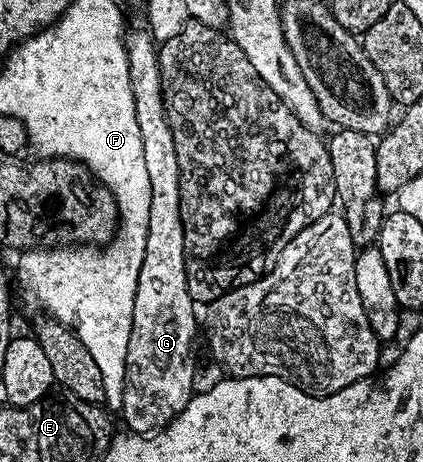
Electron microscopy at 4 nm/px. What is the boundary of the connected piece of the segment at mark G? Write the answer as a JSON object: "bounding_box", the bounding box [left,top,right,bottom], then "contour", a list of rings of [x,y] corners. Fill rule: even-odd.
{"bounding_box":[120,25,199,434],"contour":[[[141,25],[125,36],[127,61],[125,66],[131,77],[131,97],[135,105],[135,121],[139,125],[139,137],[143,137],[143,159],[147,161],[147,175],[151,177],[151,212],[147,229],[147,242],[139,281],[136,282],[135,306],[132,314],[131,338],[124,357],[123,401],[120,416],[132,434],[152,434],[162,430],[189,404],[195,388],[195,363],[191,357],[193,339],[199,333],[199,317],[186,279],[186,238],[183,237],[181,202],[179,201],[179,157],[175,153],[175,137],[167,117],[163,101],[163,85],[159,73],[159,50],[152,31]]]}

